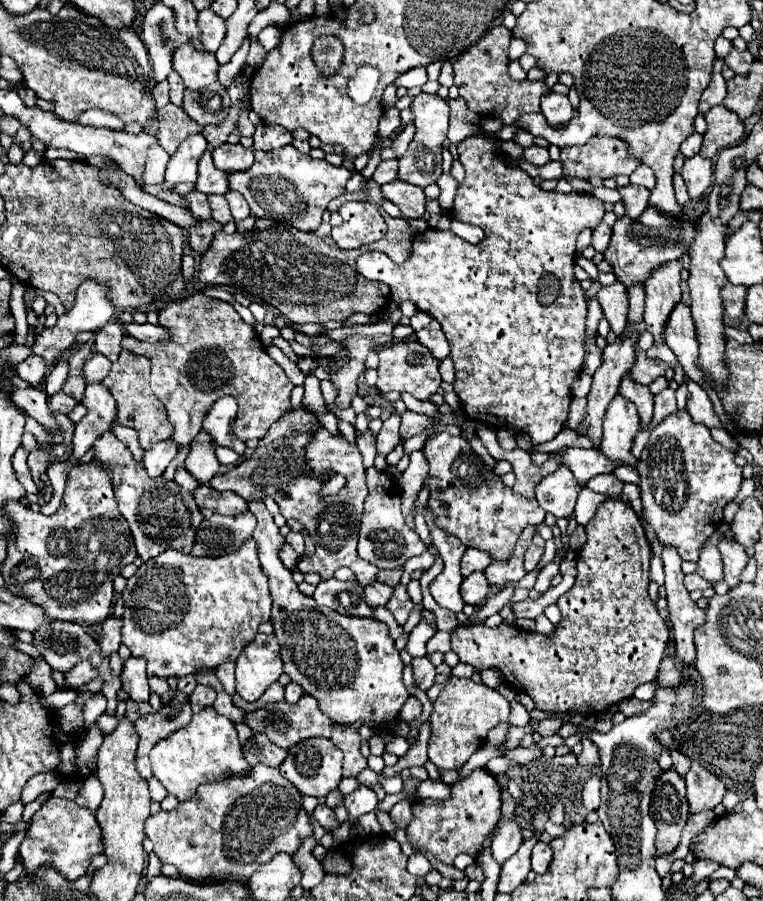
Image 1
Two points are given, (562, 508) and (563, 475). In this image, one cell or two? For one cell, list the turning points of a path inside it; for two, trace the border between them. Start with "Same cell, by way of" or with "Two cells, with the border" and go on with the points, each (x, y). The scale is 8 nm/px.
Same cell, by way of (561, 492)

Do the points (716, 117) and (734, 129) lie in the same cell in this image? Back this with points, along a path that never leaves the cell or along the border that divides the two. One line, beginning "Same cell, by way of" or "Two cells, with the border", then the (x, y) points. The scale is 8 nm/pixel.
Same cell, by way of (722, 125)

